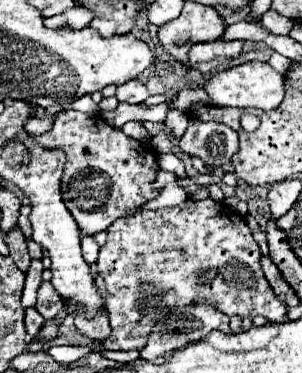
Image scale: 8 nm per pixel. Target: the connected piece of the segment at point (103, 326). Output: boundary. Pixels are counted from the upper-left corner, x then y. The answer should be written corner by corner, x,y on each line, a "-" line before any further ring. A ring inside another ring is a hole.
106,311
98,313
94,319
86,319
82,313
76,313
74,319
76,319
74,323
78,333
88,337
90,341
104,341
110,337
110,323
108,323

